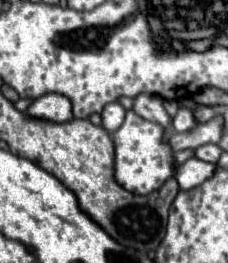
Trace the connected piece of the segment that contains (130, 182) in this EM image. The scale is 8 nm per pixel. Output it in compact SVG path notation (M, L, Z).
M127 111L123 125L113 133L115 141L115 179L131 193L147 195L159 189L173 173L173 153L163 137L163 127Z

